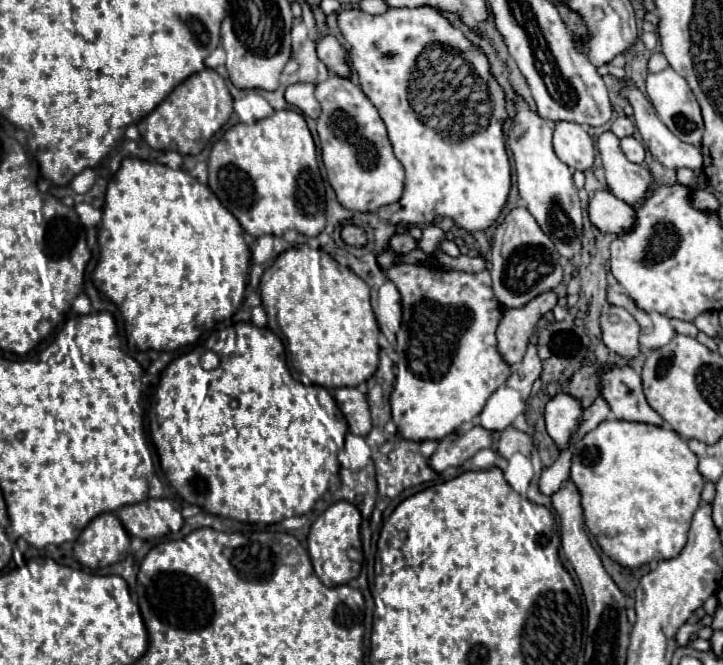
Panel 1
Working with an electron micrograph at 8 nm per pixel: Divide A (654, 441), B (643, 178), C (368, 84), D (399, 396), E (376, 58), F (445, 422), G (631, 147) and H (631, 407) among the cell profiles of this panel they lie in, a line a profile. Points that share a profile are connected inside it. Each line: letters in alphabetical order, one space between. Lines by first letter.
A
B
C E
D F
G
H

